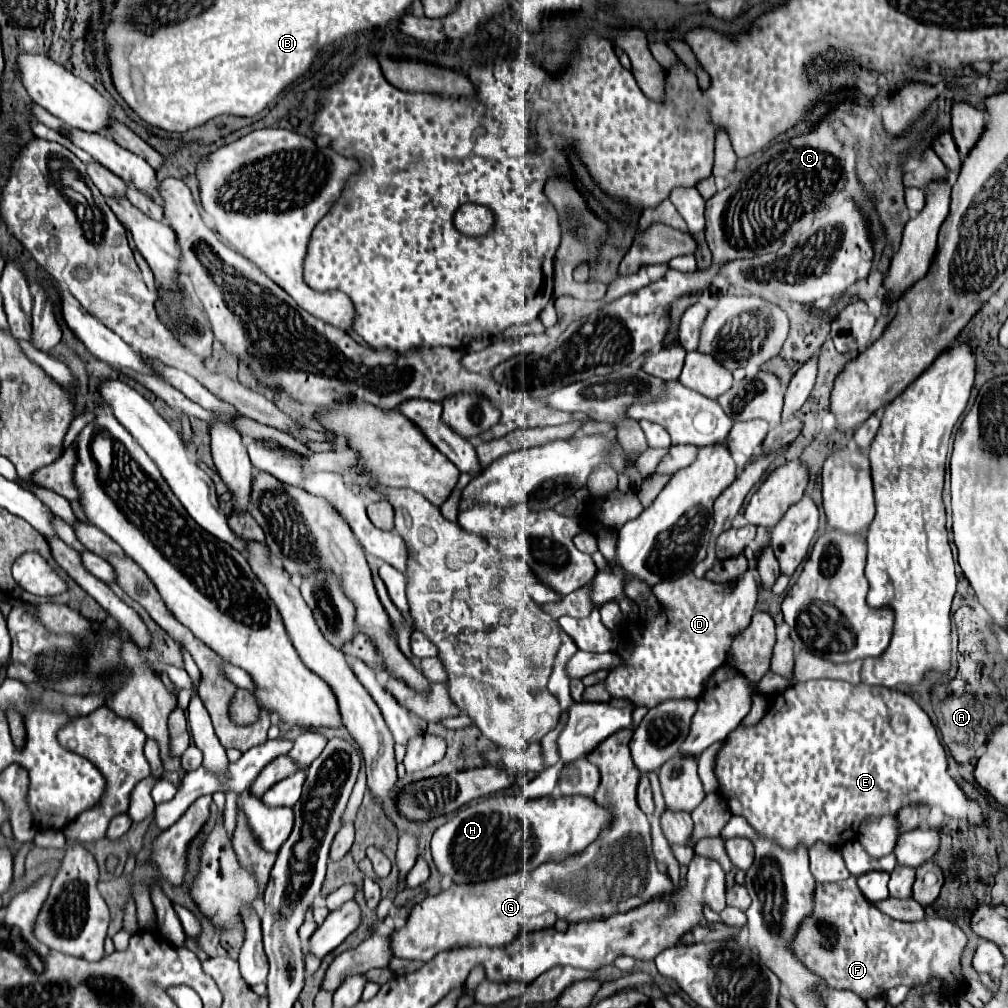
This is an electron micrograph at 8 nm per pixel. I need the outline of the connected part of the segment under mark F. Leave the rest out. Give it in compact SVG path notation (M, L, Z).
M849 877L847 881L839 883L819 883L815 889L815 907L813 915L803 921L797 939L793 941L793 949L799 955L799 959L817 975L821 975L831 989L839 991L853 991L863 1001L873 999L879 993L889 991L897 985L915 985L925 983L931 979L931 975L941 975L947 979L953 989L957 991L959 983L953 975L953 971L961 971L961 951L967 945L967 937L963 931L949 919L923 919L917 923L905 923L895 921L889 915L881 913L877 907L873 907L863 893L857 887L857 879Z

